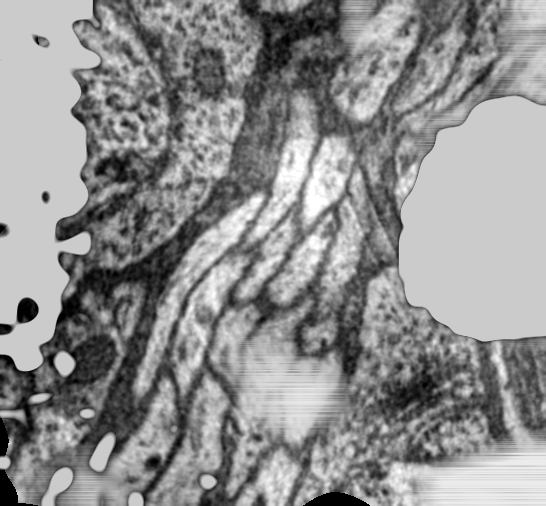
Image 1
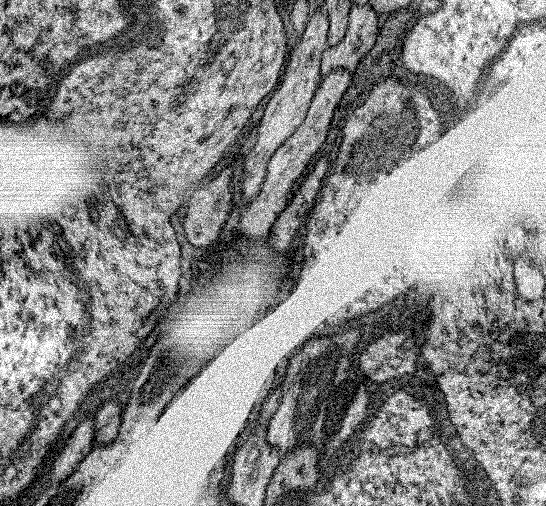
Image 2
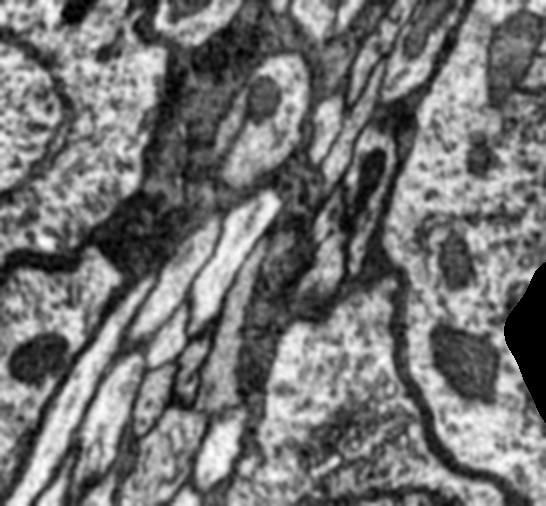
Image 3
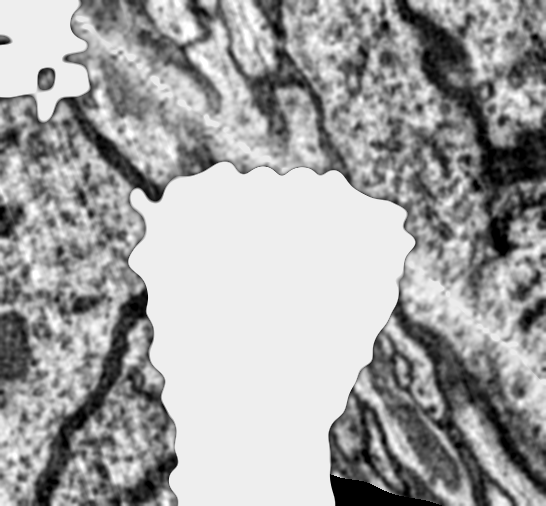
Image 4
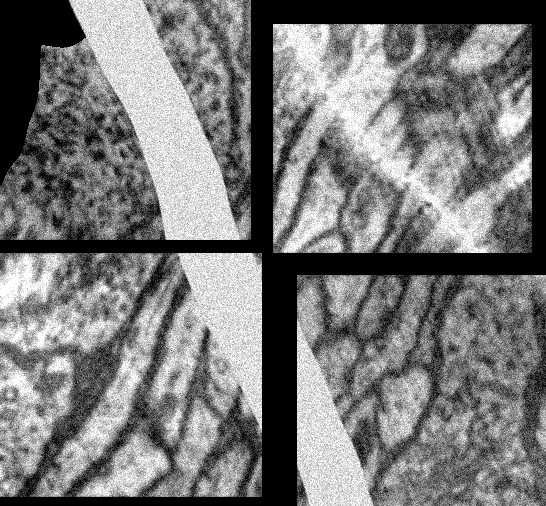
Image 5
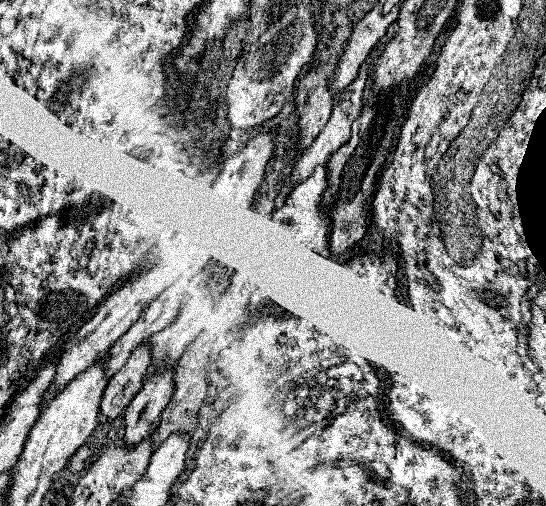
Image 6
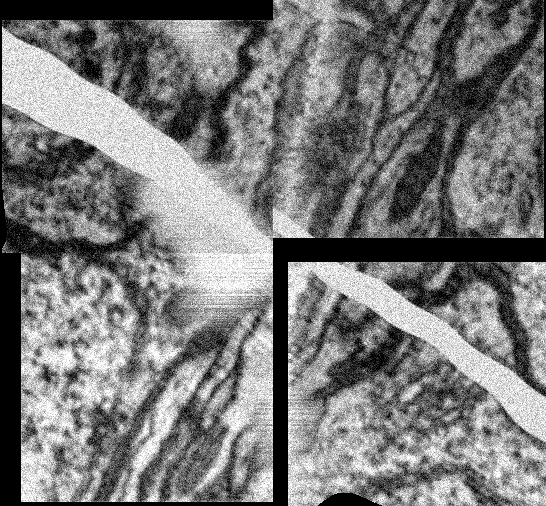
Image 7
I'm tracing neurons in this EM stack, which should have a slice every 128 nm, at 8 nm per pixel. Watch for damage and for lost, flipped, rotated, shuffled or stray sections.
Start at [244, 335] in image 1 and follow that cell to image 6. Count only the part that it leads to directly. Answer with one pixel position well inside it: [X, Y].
[118, 393]

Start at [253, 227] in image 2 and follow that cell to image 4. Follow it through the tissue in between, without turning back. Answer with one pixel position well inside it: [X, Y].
[210, 56]

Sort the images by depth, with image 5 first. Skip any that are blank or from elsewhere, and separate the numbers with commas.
5, 1, 3, 6, 7, 4, 2

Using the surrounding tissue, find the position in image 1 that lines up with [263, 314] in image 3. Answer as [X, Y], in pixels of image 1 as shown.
[344, 279]

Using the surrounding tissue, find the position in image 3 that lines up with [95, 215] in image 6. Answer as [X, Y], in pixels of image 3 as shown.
[73, 234]

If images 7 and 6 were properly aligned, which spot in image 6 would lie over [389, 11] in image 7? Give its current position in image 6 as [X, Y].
[304, 48]

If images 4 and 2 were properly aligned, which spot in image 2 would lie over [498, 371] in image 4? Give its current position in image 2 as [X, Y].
[20, 407]

